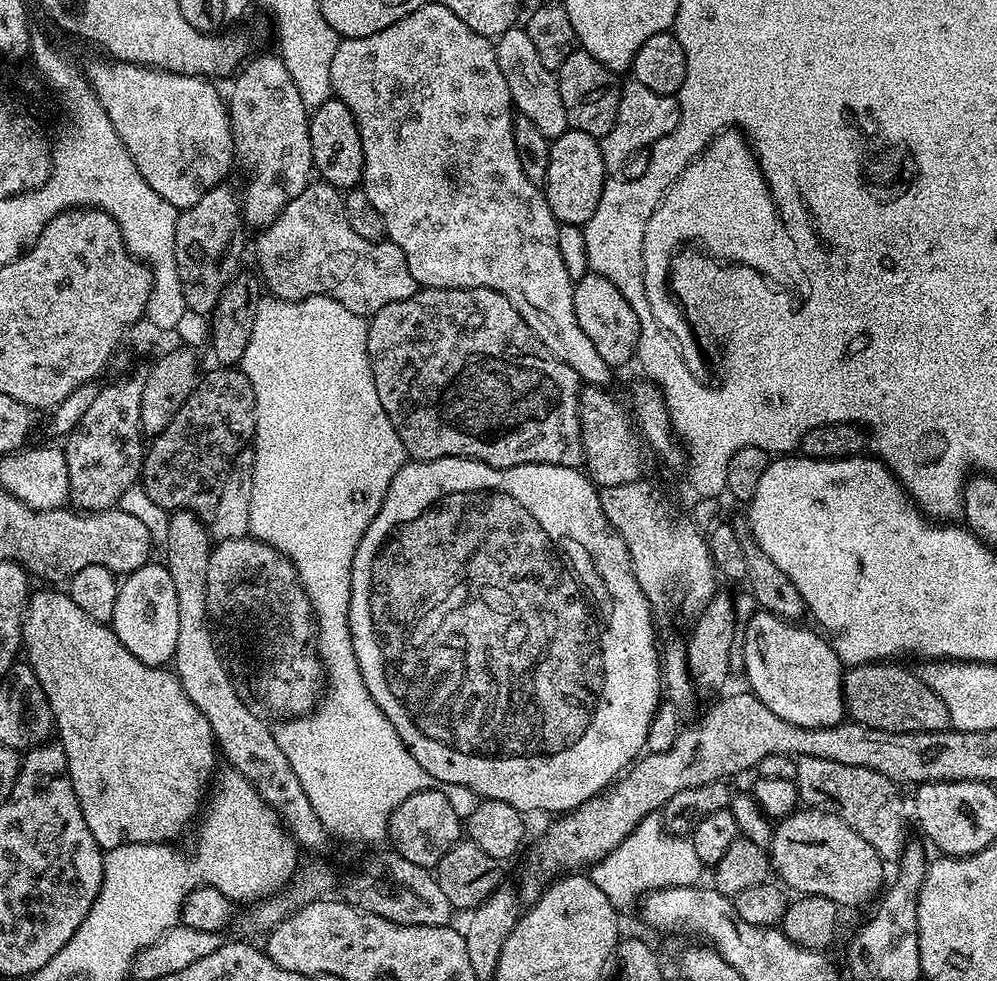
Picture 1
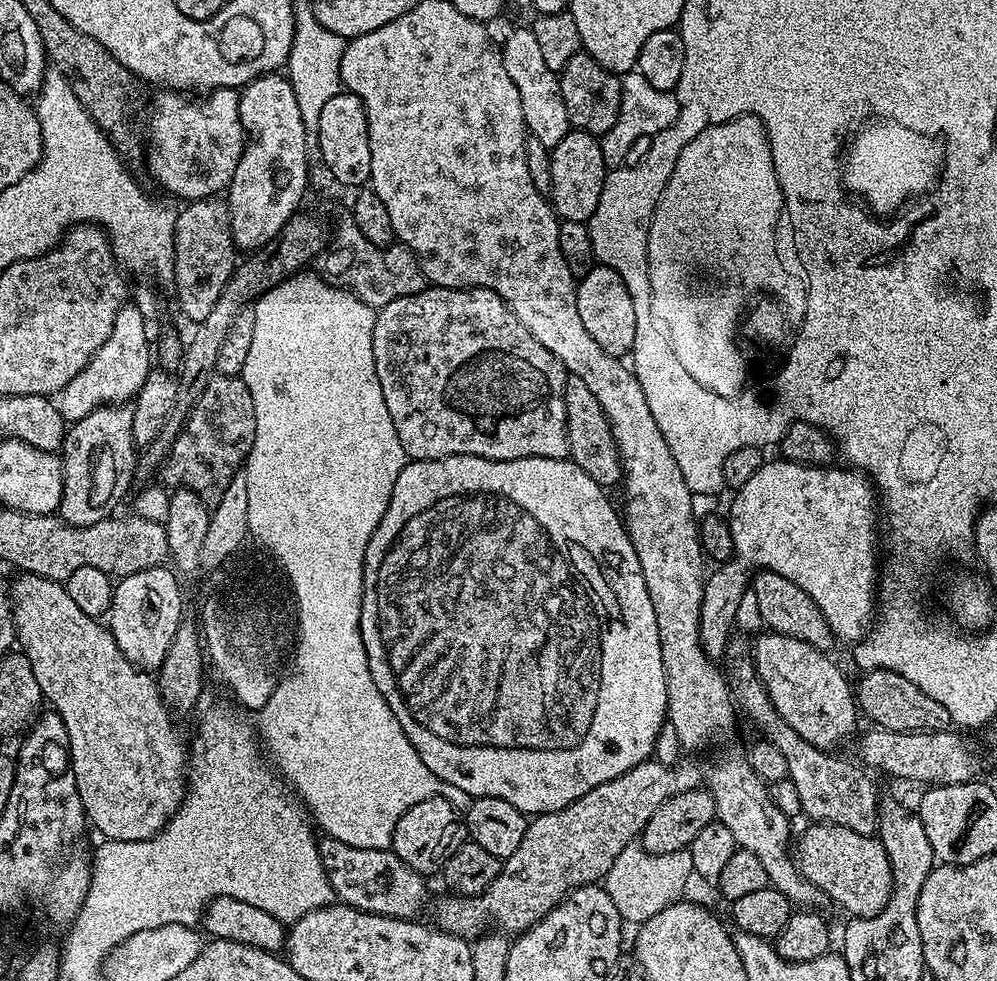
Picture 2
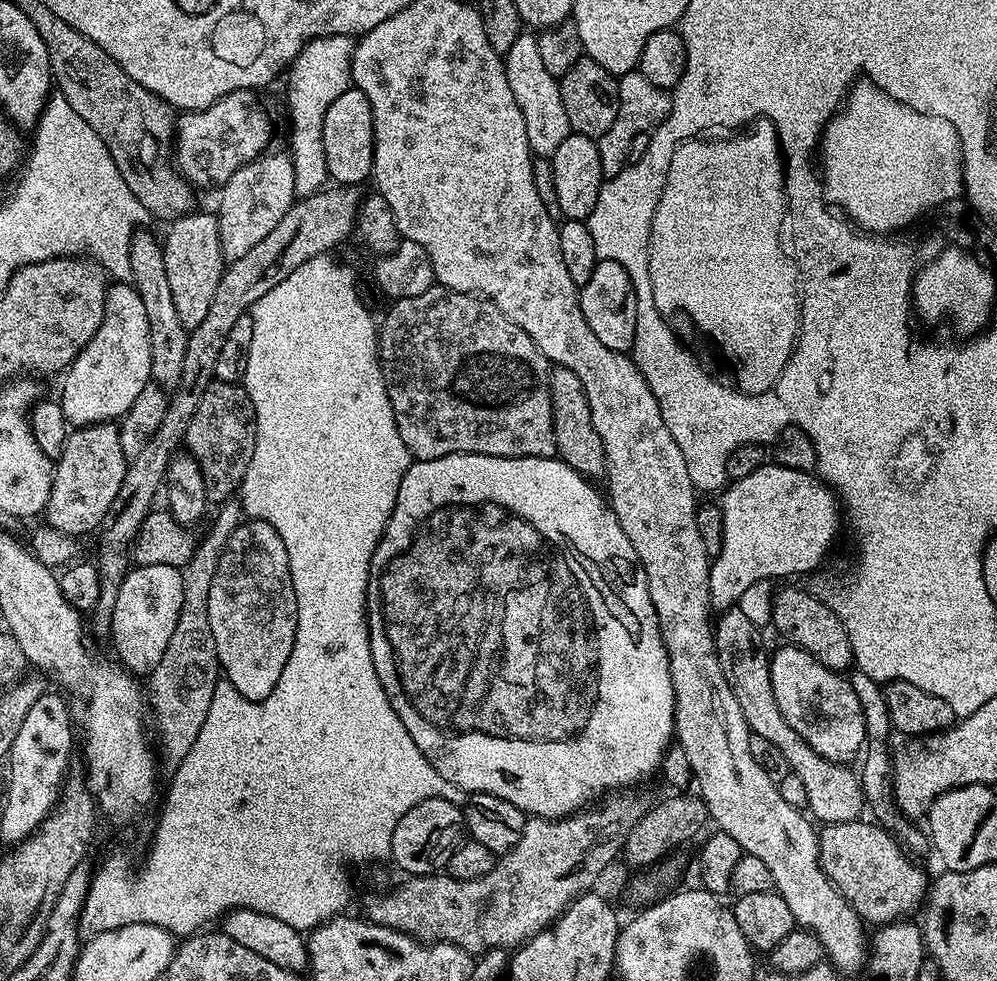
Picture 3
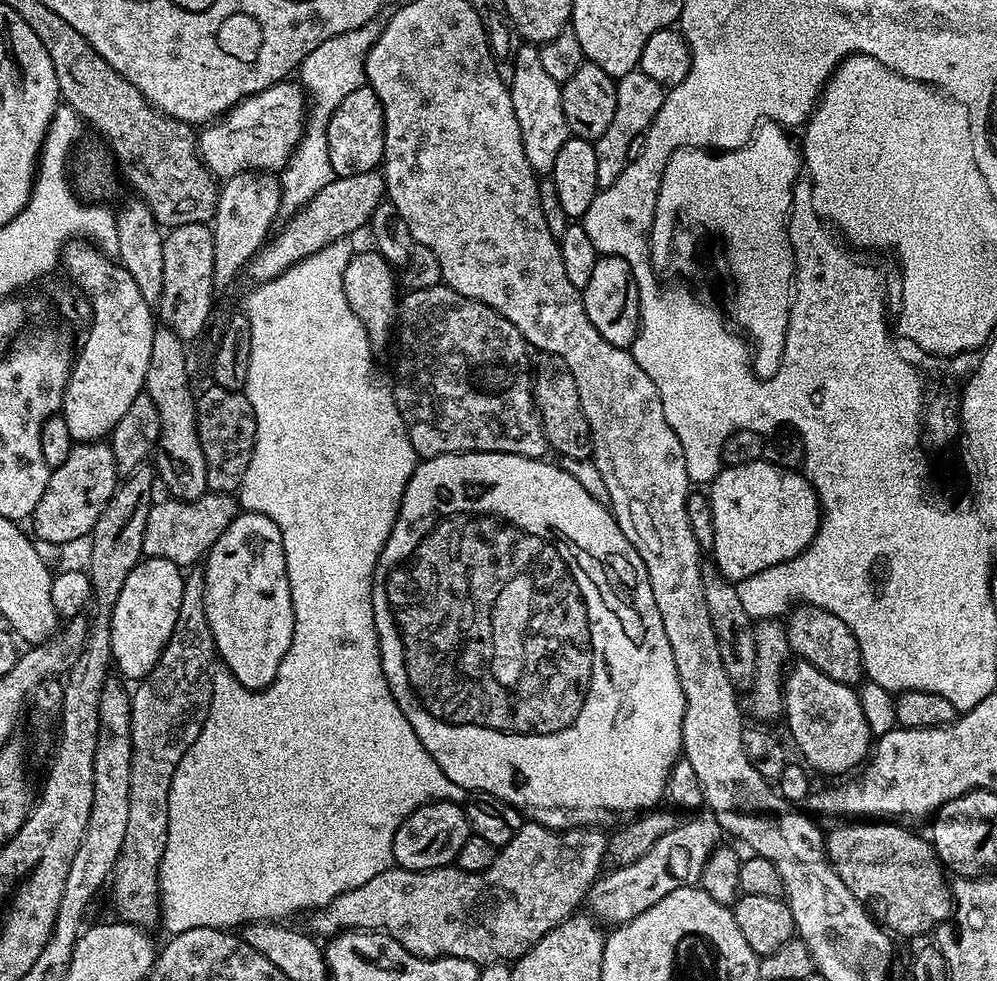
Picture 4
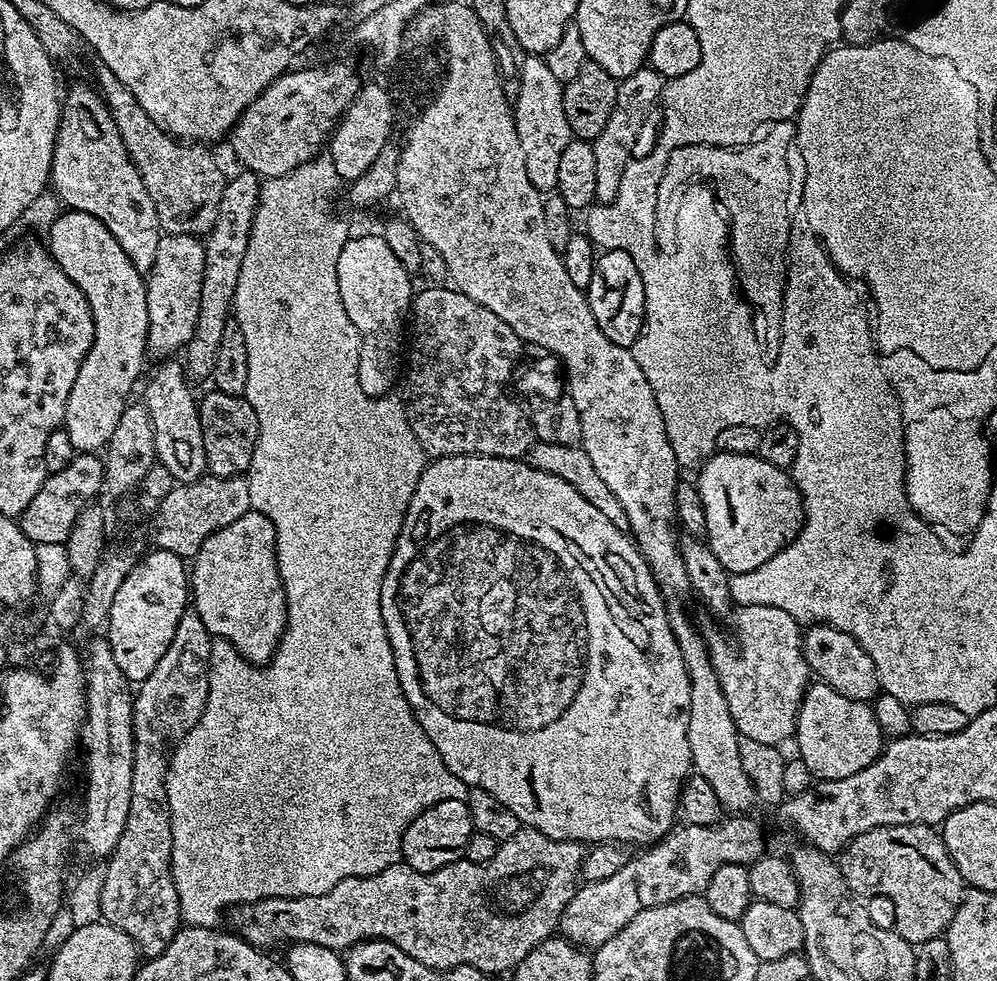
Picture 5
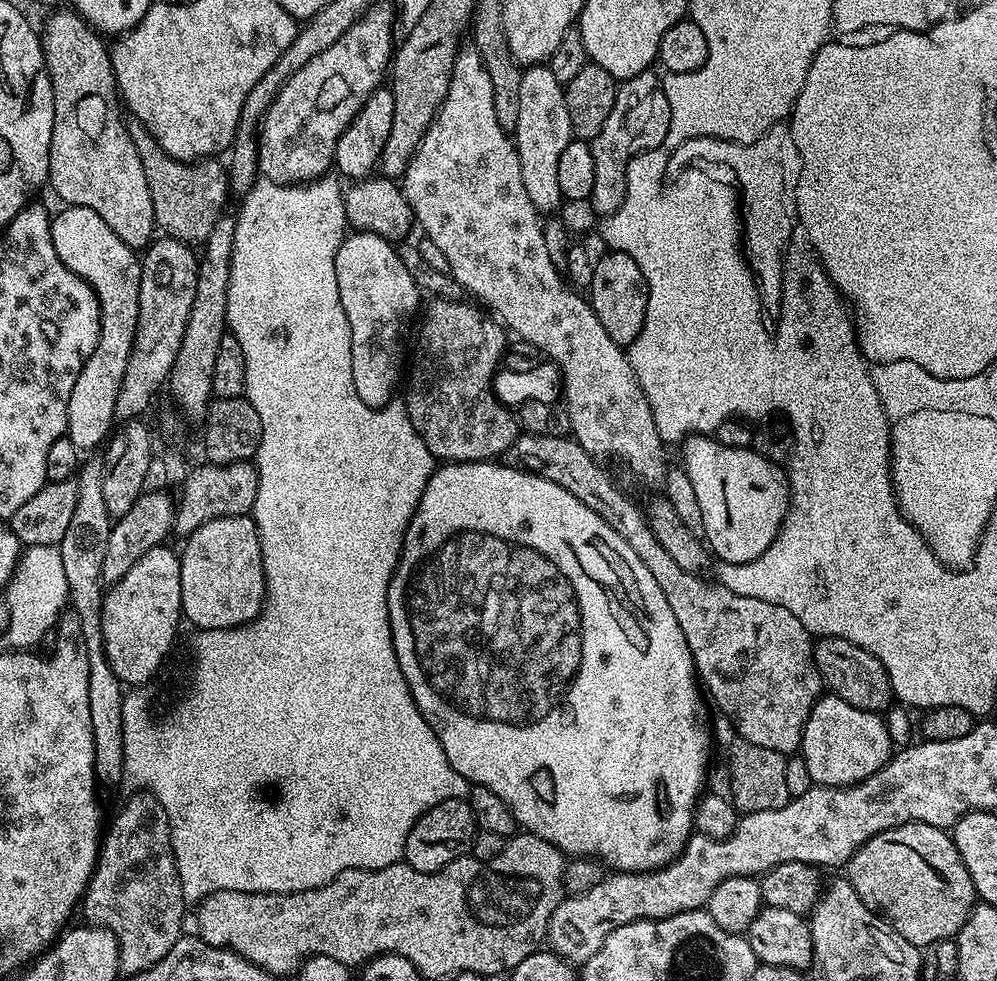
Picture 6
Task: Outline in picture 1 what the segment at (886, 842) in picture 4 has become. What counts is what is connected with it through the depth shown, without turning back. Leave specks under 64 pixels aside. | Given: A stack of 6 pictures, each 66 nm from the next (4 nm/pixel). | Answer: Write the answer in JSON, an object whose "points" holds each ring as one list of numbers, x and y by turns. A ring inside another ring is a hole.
{"points":[[808,806,803,810,793,812,791,816,779,821,779,823,775,825,770,841,771,871,775,873,775,875,776,872,780,875,780,877,778,877,779,883,783,885,785,889,805,896,825,896,826,898,830,898,835,904,843,906,845,909,856,908,859,904,866,903,867,900,873,899,872,901,875,901,878,893,886,884,886,876,884,880,885,861,881,859,879,853,877,853,861,835,856,834,854,830,851,829,851,826,838,816,835,811,824,811,828,810]]}

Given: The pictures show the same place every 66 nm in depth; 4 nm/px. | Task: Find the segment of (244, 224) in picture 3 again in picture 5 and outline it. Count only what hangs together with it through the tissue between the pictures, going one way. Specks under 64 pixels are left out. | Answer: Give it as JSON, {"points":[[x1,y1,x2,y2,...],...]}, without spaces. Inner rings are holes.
{"points":[[240,170,233,180,231,177,222,190,222,202,218,202,218,218,214,218,214,226,203,237,204,269,202,298,198,298,198,324,194,326,194,336,182,350,182,363,189,377,197,376,207,381,214,370,222,330,226,330,226,322,232,316,234,290,238,290,238,270,242,270,254,214,260,205,261,183,261,177,247,170]]}

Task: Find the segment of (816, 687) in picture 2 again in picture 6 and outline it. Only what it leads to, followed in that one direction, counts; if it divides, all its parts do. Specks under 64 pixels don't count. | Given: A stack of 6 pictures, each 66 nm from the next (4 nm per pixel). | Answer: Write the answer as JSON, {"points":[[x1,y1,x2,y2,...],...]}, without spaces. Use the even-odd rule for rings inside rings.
{"points":[[835,694,821,695,810,710,798,749,810,770,813,785,825,788,850,788,870,778,894,755,892,736,884,725,883,715,858,710]]}

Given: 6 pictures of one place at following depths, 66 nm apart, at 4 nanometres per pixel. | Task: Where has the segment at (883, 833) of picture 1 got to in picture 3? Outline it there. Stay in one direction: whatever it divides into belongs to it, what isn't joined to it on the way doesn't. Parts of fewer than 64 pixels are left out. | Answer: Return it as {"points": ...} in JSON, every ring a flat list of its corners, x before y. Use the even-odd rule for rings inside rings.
{"points":[[738,606,725,609,719,616,713,629,716,657,742,709,749,731,760,738,769,739,785,755,789,771,798,774,805,784,808,810,817,821,837,824,859,819,865,807,859,775,853,769,851,771,849,765,832,763,811,750,809,744,783,717,781,707,774,698,768,664,770,658,762,646,759,625,752,623]]}

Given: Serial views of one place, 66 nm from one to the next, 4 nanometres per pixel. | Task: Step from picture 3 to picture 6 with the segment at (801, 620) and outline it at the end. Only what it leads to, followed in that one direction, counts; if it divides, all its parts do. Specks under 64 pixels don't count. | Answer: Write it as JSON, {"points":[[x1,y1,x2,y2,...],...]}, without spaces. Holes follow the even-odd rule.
{"points":[[821,636,815,641,812,657,816,659,816,669,820,671,821,680,835,696,850,702,850,706,858,706,858,710,880,714,885,711,884,707,887,709,893,703,894,697,886,666,882,666,882,662,874,658,874,654,845,640]]}

